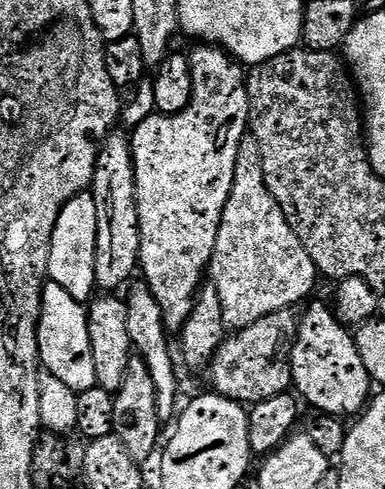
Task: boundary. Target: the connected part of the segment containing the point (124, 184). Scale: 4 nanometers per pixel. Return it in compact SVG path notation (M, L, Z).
M113 133L104 140L96 162L96 172L92 178L90 194L94 197L98 209L96 252L94 253L96 285L101 292L116 293L119 292L118 289L124 282L123 287L133 278L132 274L137 274L140 265L140 226L138 225L138 205L136 204L136 178L134 177L132 145L127 134Z

